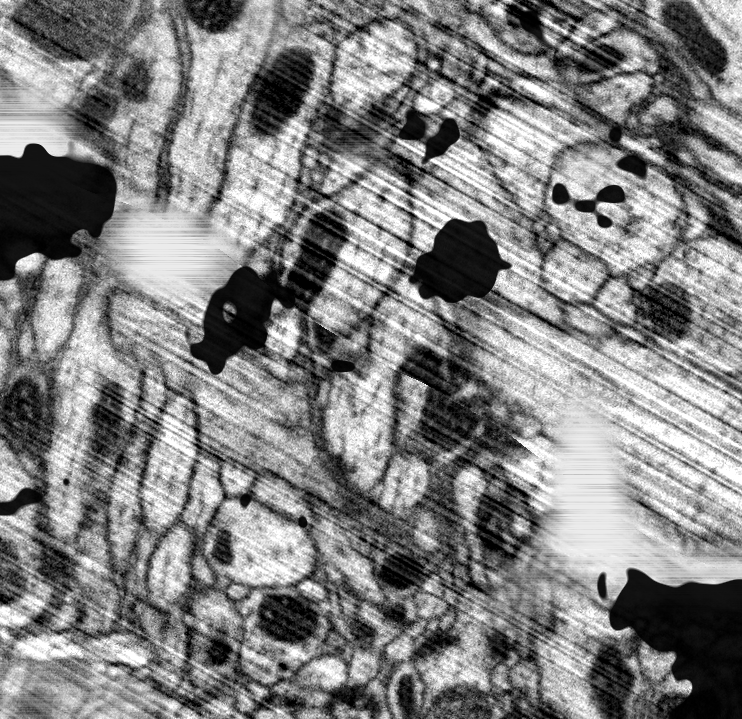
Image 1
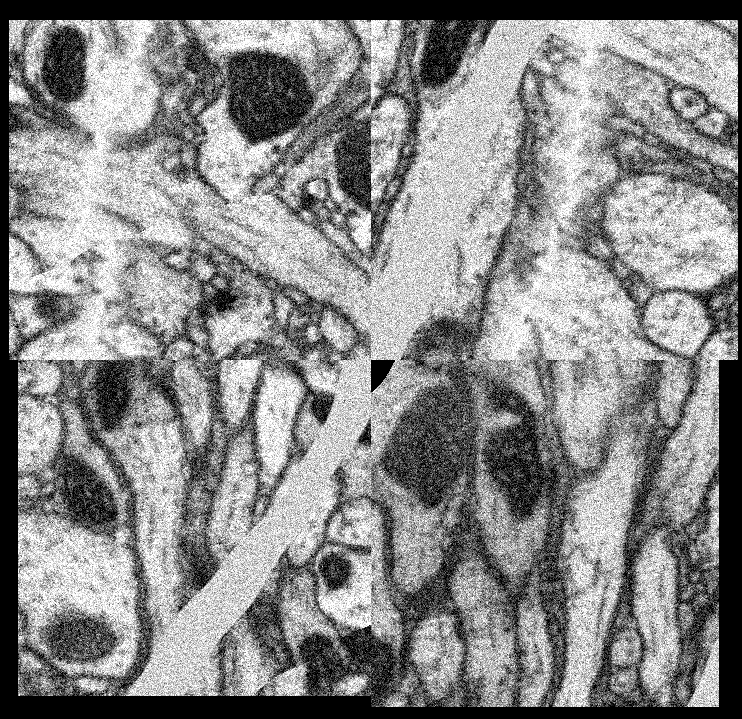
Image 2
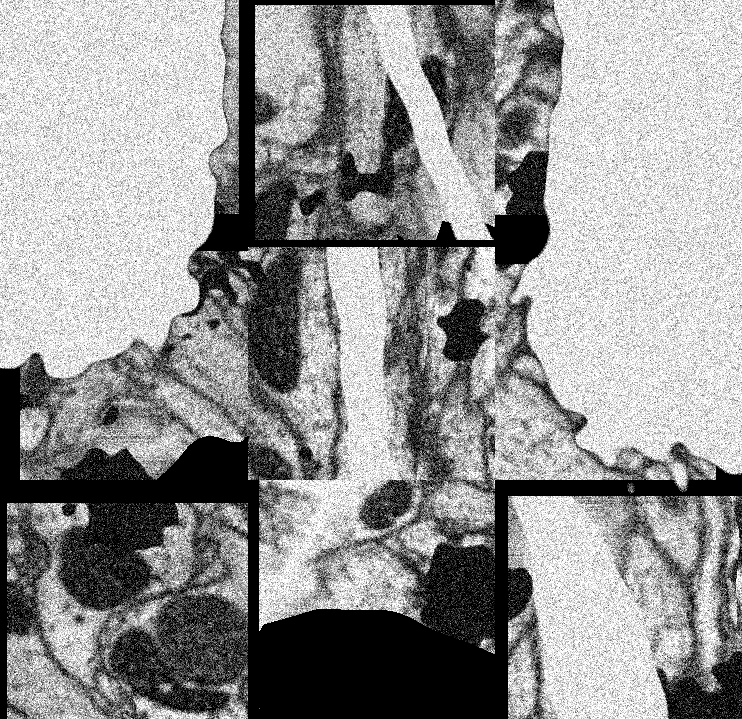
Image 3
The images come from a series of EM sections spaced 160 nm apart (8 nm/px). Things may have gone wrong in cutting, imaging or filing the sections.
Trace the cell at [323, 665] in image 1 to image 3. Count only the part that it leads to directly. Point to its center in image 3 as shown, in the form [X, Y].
[426, 538]

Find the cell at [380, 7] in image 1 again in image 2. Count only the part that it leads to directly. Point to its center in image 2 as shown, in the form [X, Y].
[677, 372]

